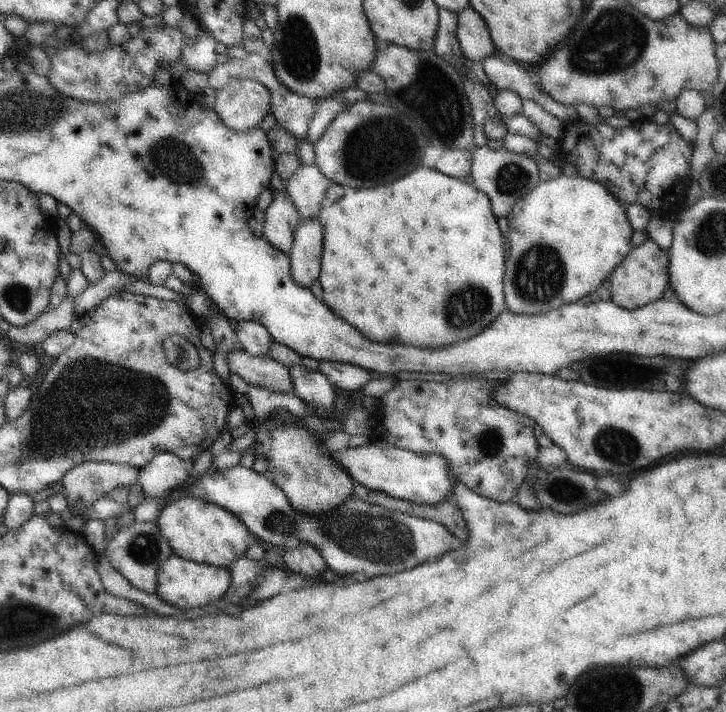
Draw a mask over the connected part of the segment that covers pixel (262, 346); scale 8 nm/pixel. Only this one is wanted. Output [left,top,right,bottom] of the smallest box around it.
[234,321,274,358]

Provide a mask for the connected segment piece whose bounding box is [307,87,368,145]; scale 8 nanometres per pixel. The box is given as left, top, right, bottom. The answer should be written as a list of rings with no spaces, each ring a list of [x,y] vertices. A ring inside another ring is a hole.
[[[358,87],[342,91],[330,99],[321,99],[316,106],[314,118],[307,132],[308,142],[315,145],[318,139],[326,132],[330,123],[343,110],[360,101],[368,101],[368,93]]]

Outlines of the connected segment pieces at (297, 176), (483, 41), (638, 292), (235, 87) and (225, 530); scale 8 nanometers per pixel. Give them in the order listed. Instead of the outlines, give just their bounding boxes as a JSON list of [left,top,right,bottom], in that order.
[[286,164,331,220],[457,8,498,60],[606,239,669,310],[214,78,272,132],[157,496,249,569]]

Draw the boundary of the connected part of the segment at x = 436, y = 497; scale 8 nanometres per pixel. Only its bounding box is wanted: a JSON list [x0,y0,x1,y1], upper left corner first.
[329,443,456,505]

